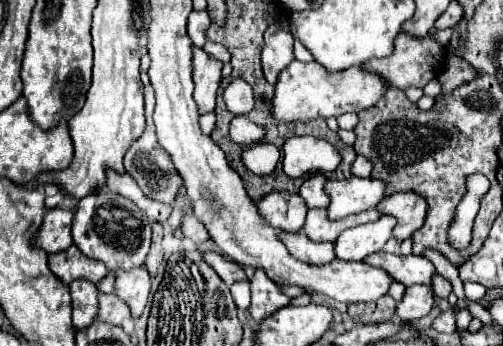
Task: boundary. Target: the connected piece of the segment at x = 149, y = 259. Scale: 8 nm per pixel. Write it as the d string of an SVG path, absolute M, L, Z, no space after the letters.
M152 224L152 248L146 256L146 264L144 268L150 272L150 276L156 276L156 270L162 262L162 226L160 224Z

